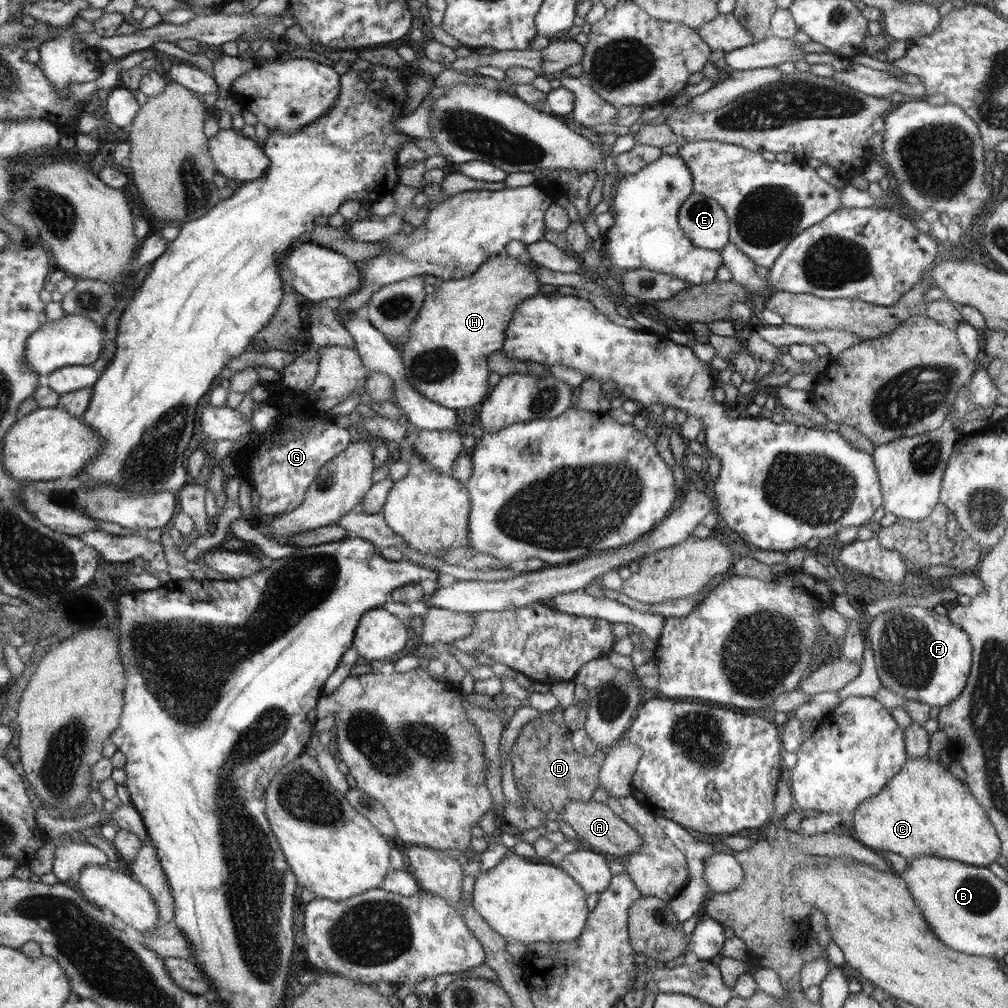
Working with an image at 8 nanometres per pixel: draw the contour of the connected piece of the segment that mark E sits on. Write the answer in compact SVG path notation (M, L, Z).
M694 192L678 214L683 232L696 246L719 251L730 242L730 217L719 201Z

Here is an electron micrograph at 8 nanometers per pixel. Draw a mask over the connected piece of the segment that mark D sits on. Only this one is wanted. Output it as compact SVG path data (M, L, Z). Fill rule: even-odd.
M563 709L541 714L522 727L511 748L511 760L516 787L526 793L531 807L560 812L566 802L590 802L600 787L599 772L606 751L598 748L592 757L578 753L571 741L572 731L563 719Z

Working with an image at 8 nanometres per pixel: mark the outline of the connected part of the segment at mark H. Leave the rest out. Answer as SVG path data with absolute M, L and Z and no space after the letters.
M528 252L516 259L509 255L494 255L469 277L443 281L437 290L427 294L422 310L418 312L400 346L407 381L428 400L446 408L457 410L482 402L490 390L490 356L504 347L506 330L515 318L520 303L541 294L538 277L540 267Z

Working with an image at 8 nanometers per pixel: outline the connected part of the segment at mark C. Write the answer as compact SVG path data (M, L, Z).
M928 756L909 758L878 795L860 803L851 815L853 827L848 830L856 840L877 852L895 852L909 861L921 856L940 856L976 867L988 867L1001 856L1001 840L982 805L966 784Z

